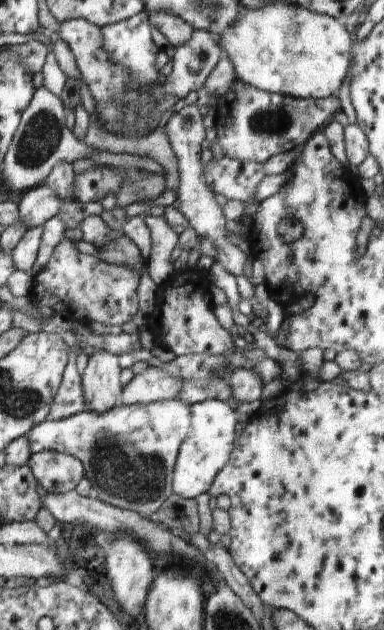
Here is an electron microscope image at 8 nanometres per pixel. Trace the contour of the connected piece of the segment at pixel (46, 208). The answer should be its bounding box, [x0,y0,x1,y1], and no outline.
[18,184,63,228]

